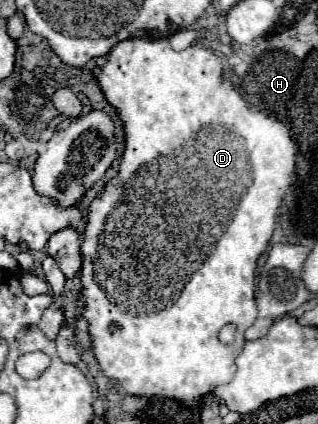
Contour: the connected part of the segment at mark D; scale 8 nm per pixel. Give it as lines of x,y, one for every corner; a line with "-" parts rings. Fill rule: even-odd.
169,38
121,40
107,54
107,64
101,68
97,82
99,82
99,88
105,100
115,108
123,124
125,148
119,158
117,176
107,180
103,192
89,204
89,212
87,212
89,220
87,220
87,226
83,232
83,244
81,244
83,290
81,290
79,300
85,304
81,312
89,322
89,334
93,338
93,354
99,360
99,366
105,372
105,376
117,380
125,388
125,392
135,394
135,396
167,396
167,398
181,400
185,404
193,404
201,396
209,394
213,386
231,382
235,374
235,358
241,354
243,344
245,344
243,334
257,318
257,306
255,306
257,258
269,246
273,226
277,222
277,214
283,204
285,192
293,184
297,148
291,140
289,128
281,120
249,104
247,98
239,92
239,88
223,74
221,58
211,48
205,48
201,44
191,44
189,48
175,52
169,44
-
113,322
119,324
117,332
109,332
109,324
-
225,324
237,326
235,340
231,344
223,344
217,338
219,330

